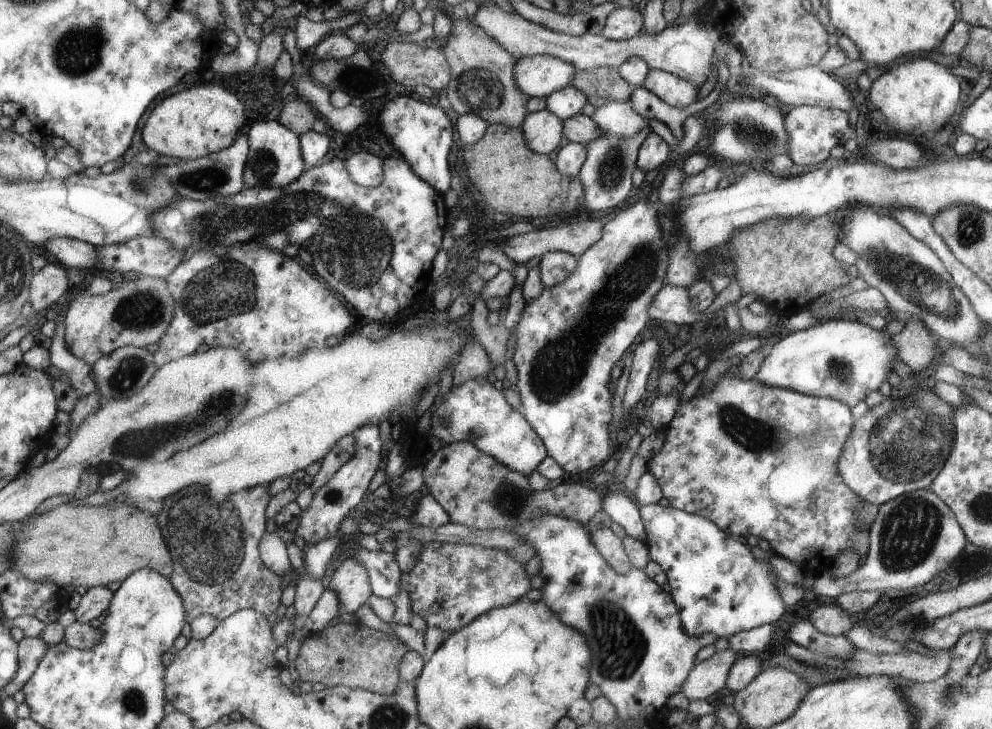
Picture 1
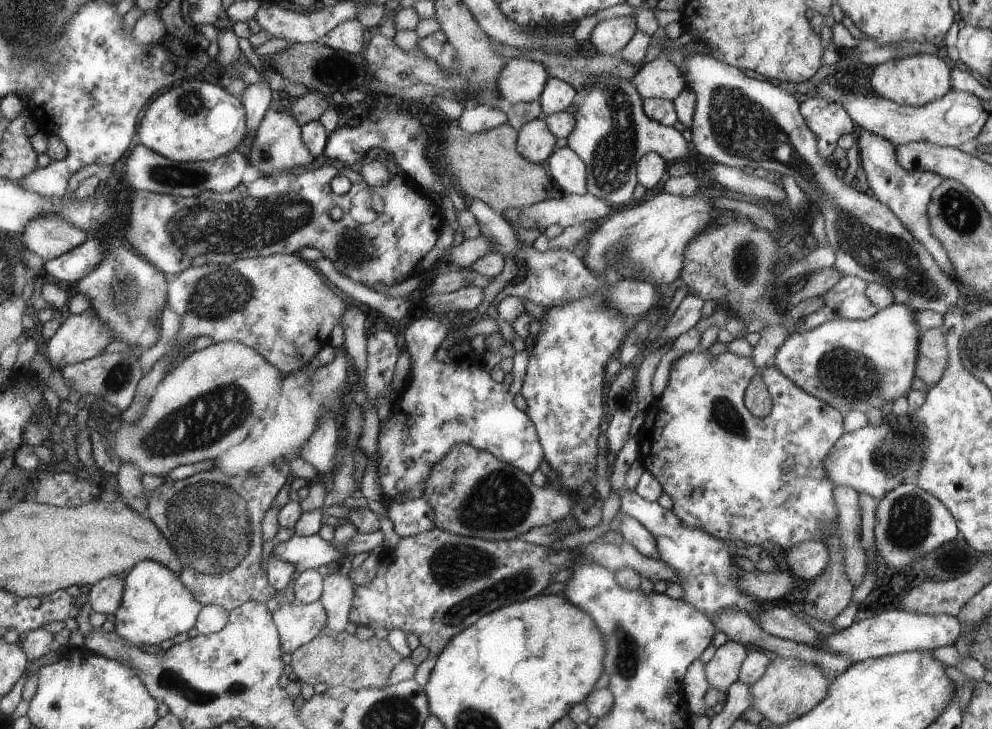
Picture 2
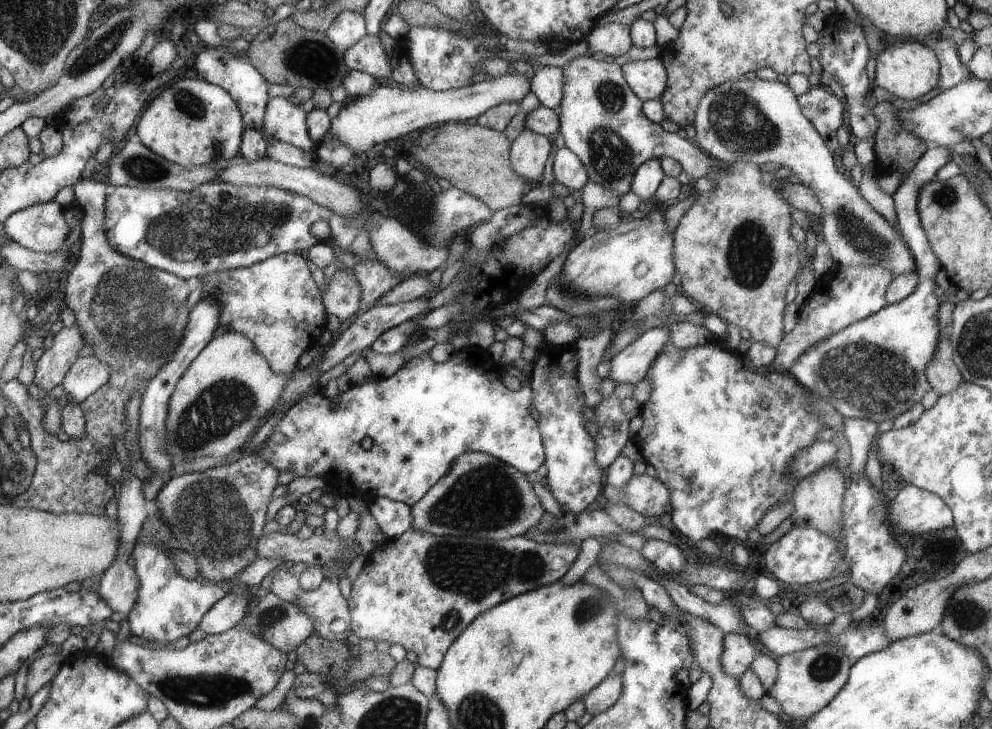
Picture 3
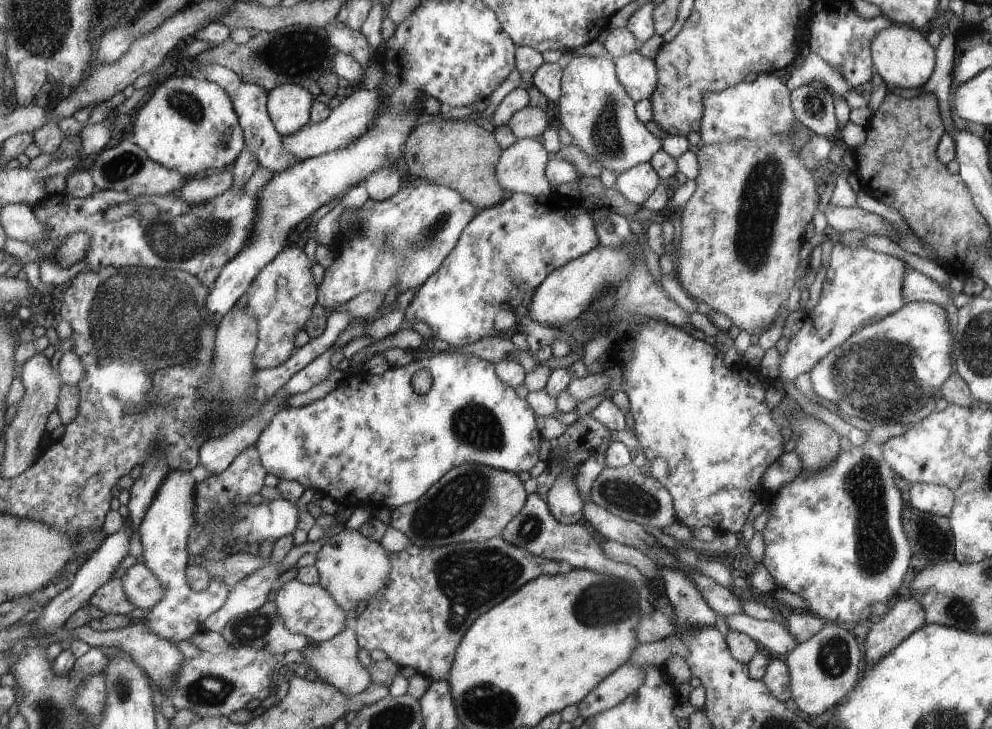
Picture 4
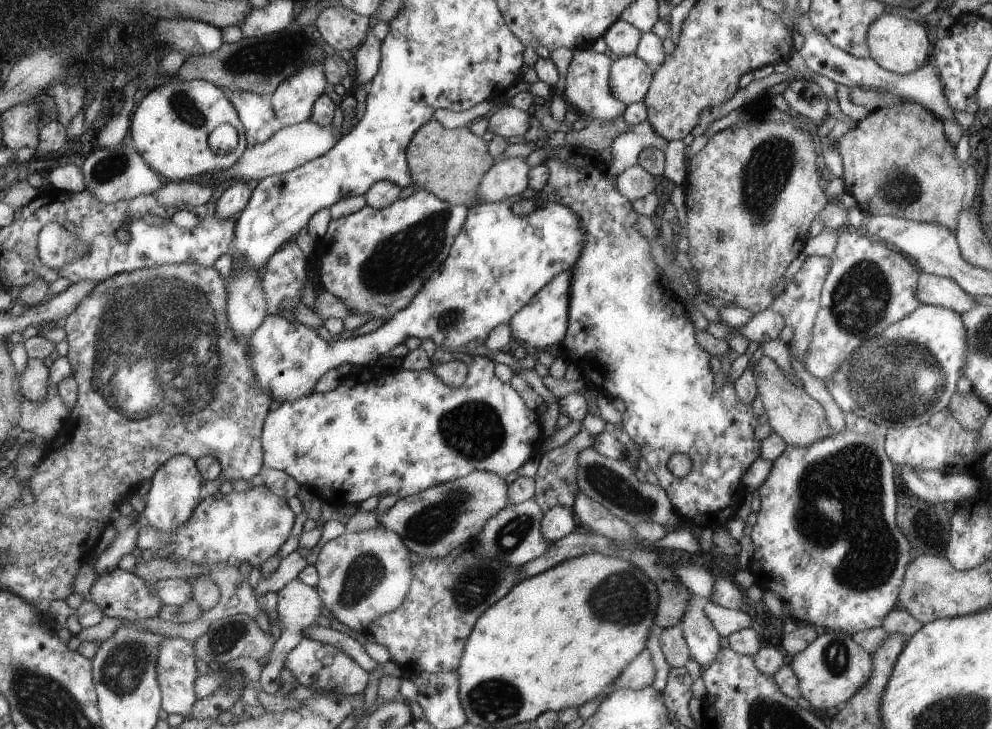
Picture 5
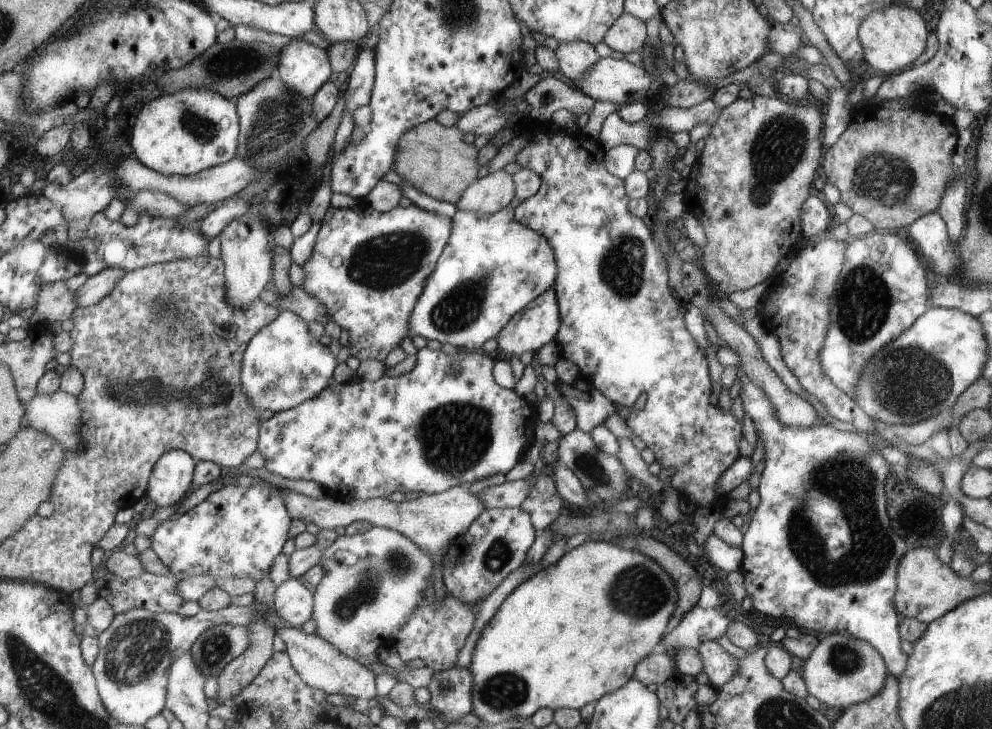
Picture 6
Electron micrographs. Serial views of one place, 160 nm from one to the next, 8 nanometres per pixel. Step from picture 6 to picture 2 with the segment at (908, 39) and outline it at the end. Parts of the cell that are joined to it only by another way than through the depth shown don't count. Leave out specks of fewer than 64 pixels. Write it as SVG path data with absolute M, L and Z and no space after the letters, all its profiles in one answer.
M919 53L907 55L900 59L889 59L875 65L867 82L877 97L889 99L897 104L916 107L943 97L951 89L949 84L950 72L951 69L936 54Z

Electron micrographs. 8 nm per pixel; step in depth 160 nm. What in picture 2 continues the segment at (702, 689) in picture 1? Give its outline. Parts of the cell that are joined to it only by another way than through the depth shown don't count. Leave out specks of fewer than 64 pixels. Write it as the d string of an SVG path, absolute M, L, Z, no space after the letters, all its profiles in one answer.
M727 639L718 646L712 658L704 666L704 678L708 688L727 692L727 687L738 678L738 672L750 648Z

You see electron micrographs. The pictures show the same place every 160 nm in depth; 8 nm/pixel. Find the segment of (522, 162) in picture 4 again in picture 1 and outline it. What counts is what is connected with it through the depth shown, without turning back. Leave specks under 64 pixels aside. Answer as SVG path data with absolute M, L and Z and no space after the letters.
M543 109L525 115L520 128L529 150L549 156L549 152L557 148L561 140L561 128L564 126L560 118Z

